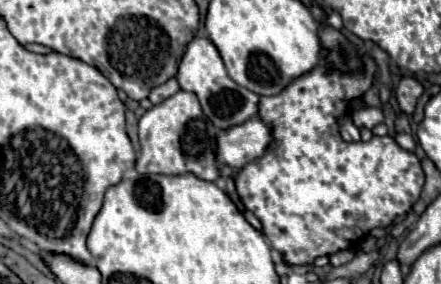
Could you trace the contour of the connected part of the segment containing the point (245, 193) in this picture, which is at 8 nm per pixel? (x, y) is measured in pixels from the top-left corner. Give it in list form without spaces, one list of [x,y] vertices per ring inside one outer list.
[[[322,49],[322,61],[314,69],[290,81],[282,93],[258,101],[258,119],[272,129],[272,143],[263,156],[238,171],[234,183],[244,207],[260,219],[270,247],[290,265],[306,265],[320,255],[332,255],[356,245],[374,227],[388,227],[420,197],[424,173],[414,153],[404,151],[389,135],[374,136],[368,143],[346,143],[340,137],[338,119],[350,111],[352,101],[364,97],[374,79],[376,63],[368,55],[362,55],[362,71],[342,73],[326,65],[326,49]]]

